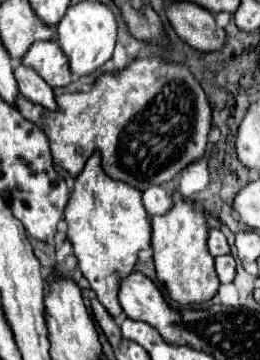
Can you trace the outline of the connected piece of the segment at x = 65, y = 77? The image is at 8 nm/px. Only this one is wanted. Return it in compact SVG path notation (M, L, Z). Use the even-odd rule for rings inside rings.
M54 40L32 44L22 62L32 66L52 88L68 86L72 82L72 72L68 72L68 58L64 52L60 52L60 46Z

